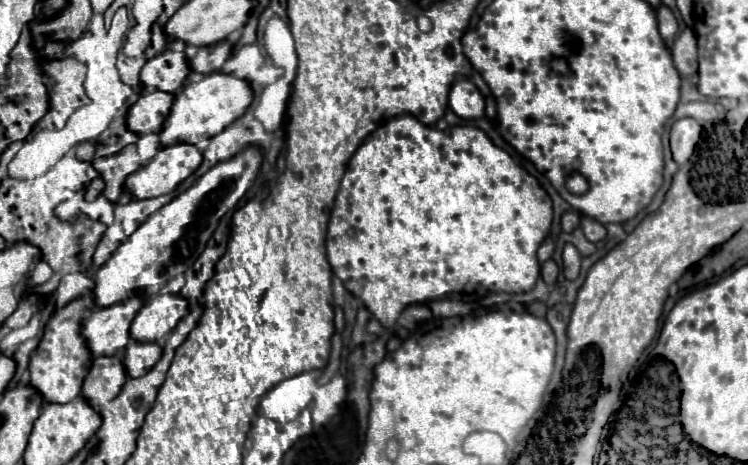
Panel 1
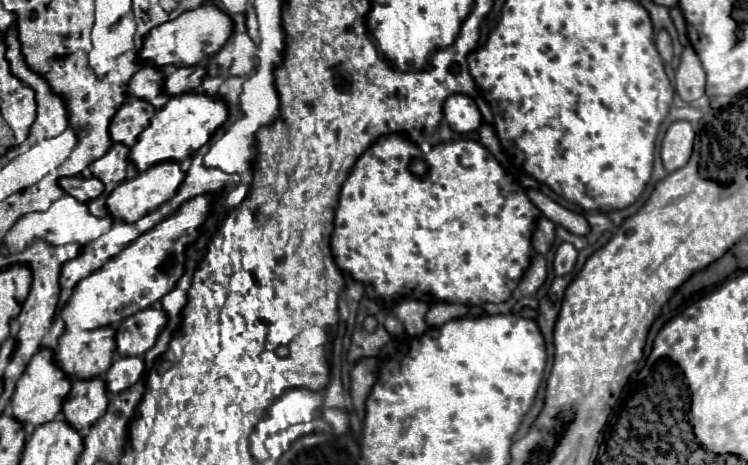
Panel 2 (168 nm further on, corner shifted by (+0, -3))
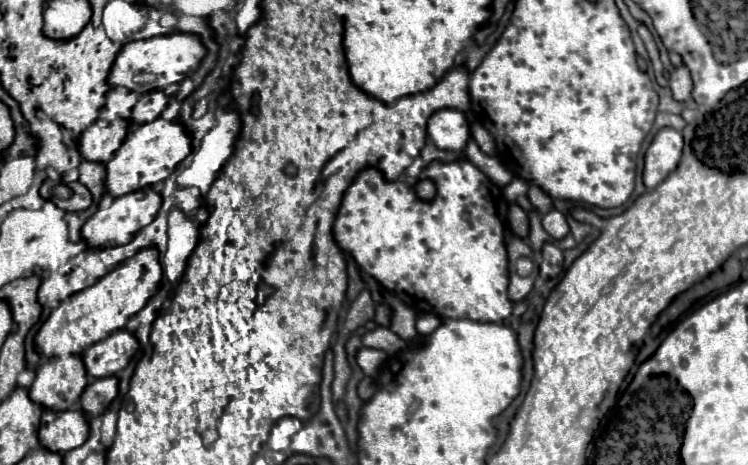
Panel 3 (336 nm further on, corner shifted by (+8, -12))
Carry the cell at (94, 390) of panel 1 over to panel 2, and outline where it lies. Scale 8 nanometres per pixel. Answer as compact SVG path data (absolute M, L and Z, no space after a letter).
M72 379L72 391L64 401L64 417L78 431L88 429L96 419L100 419L108 407L108 389L104 379Z

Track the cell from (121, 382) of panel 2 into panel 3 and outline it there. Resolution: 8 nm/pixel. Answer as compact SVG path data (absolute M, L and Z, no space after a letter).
M114 376L98 378L84 388L80 396L80 406L84 408L84 412L88 412L88 416L98 416L104 414L104 410L116 398L116 394L118 394L118 380Z

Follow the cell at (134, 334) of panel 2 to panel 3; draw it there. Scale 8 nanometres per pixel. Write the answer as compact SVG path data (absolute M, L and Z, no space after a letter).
M118 330L110 334L106 340L92 344L84 354L82 362L86 374L92 378L108 378L116 376L138 350L138 340L128 330Z

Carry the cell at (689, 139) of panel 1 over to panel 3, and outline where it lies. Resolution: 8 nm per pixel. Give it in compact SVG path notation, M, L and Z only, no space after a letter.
M662 128L644 154L642 182L648 190L658 186L672 170L676 170L682 156L682 134L674 128Z

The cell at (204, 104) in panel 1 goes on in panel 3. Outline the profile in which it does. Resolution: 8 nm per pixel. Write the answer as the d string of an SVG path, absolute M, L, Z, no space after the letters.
M156 118L150 124L142 124L128 132L124 144L114 152L114 158L106 164L106 194L116 198L128 192L138 192L140 188L150 188L164 182L176 166L192 152L192 142L188 132L178 122L168 122Z

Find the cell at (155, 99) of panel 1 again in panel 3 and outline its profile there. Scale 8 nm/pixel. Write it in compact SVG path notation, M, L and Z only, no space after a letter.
M118 118L114 122L96 120L80 134L80 156L84 160L106 164L112 158L112 152L120 148L128 132L128 122Z

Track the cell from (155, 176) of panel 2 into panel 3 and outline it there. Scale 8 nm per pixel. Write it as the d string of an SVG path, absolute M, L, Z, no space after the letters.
M152 188L124 194L124 196L116 198L116 200L112 200L112 204L108 208L98 210L94 216L90 216L86 220L86 224L82 228L82 238L86 240L86 244L90 248L114 248L116 244L120 244L120 246L122 244L128 244L132 240L132 236L140 228L148 226L154 220L156 212L160 208L160 202L162 202L160 194L154 192Z

